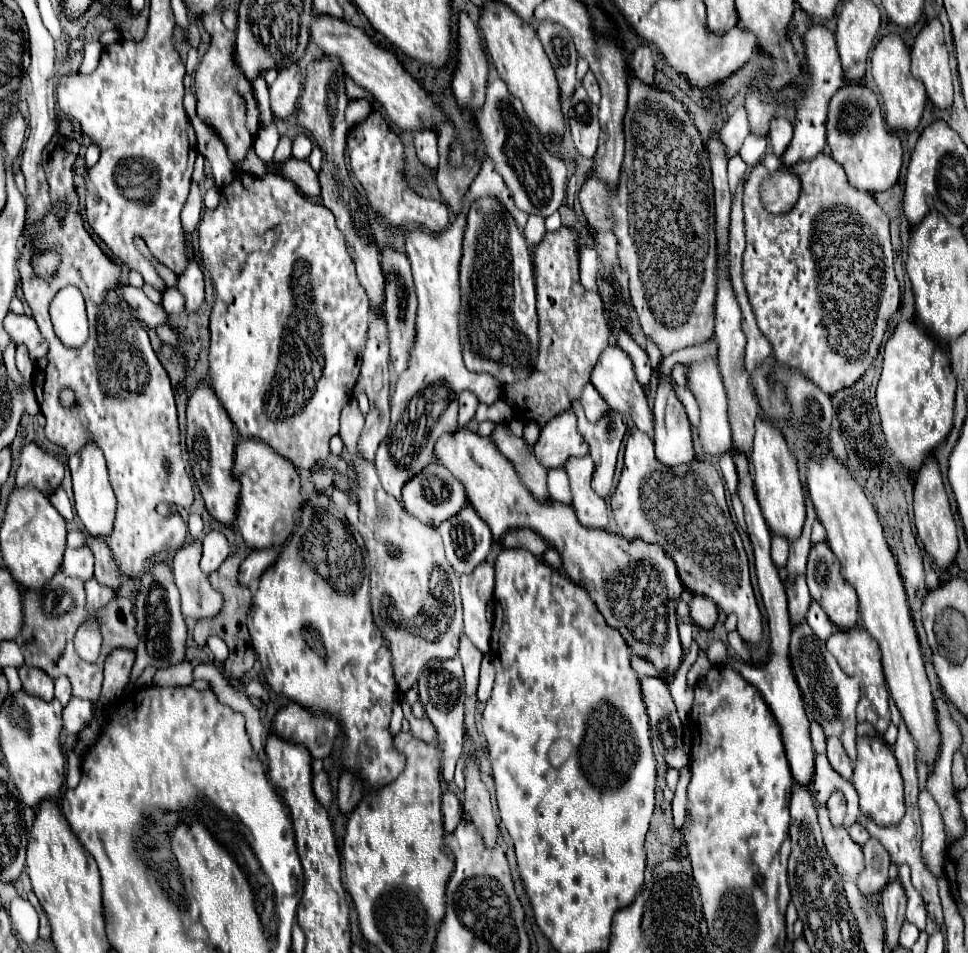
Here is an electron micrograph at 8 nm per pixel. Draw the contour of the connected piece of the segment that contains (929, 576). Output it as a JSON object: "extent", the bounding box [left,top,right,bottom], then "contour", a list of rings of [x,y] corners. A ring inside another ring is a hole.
{"extent":[925,557,939,591],"contour":[[[929,557],[925,559],[925,585],[927,585],[927,589],[929,589],[929,591],[931,591],[931,589],[935,589],[935,587],[939,585],[939,577],[937,577],[937,573],[935,573],[933,563],[931,563],[931,559],[929,559]]]}

